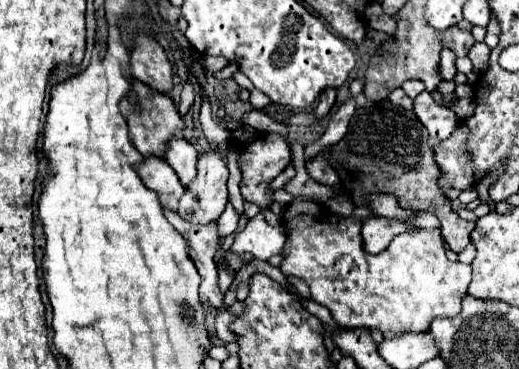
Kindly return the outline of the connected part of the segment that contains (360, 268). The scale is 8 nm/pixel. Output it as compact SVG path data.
M296 197L292 203L288 203L284 207L284 213L282 213L282 225L286 229L286 243L282 247L282 263L280 263L280 269L286 277L298 277L302 279L308 287L310 287L310 297L312 301L324 305L330 309L332 313L332 319L338 323L338 327L346 329L366 328L366 329L380 329L384 333L384 337L396 337L400 333L420 333L420 331L426 331L430 327L430 321L434 317L454 317L458 315L460 311L460 301L464 299L466 291L468 291L468 285L470 285L470 265L462 265L462 263L452 263L448 261L446 257L446 251L444 251L444 239L440 235L440 229L410 229L410 231L404 231L400 235L396 235L392 239L392 243L380 253L380 255L370 255L364 251L364 241L362 241L362 221L356 219L356 217L338 217L334 213L330 213L322 203L314 201L314 199L306 199L306 197Z

